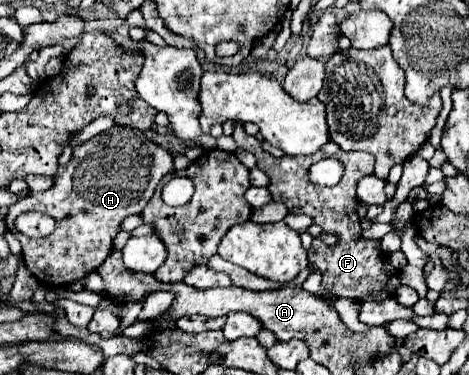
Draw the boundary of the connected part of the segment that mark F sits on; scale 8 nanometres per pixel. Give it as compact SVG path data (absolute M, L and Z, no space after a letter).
M241 123L235 125L233 139L235 139L237 147L253 153L257 157L257 167L269 175L269 179L271 179L269 191L271 191L273 201L285 203L289 213L309 215L313 219L313 223L321 227L321 233L337 235L337 243L333 247L329 247L319 238L314 238L313 251L309 253L309 263L315 269L323 271L323 285L333 287L333 291L341 297L349 297L349 299L357 299L357 301L379 301L379 299L393 297L397 293L397 287L401 285L399 271L391 267L387 255L383 257L381 243L361 237L361 225L359 225L359 215L357 215L357 205L359 205L357 183L361 177L373 173L375 161L373 161L371 153L339 151L339 159L345 163L345 175L343 175L341 183L335 187L319 187L307 179L307 167L313 161L319 161L319 157L323 157L321 153L313 155L313 157L295 157L293 167L287 167L287 165L281 165L283 159L277 159L277 157L269 155L267 151L263 151L259 139L247 135Z

